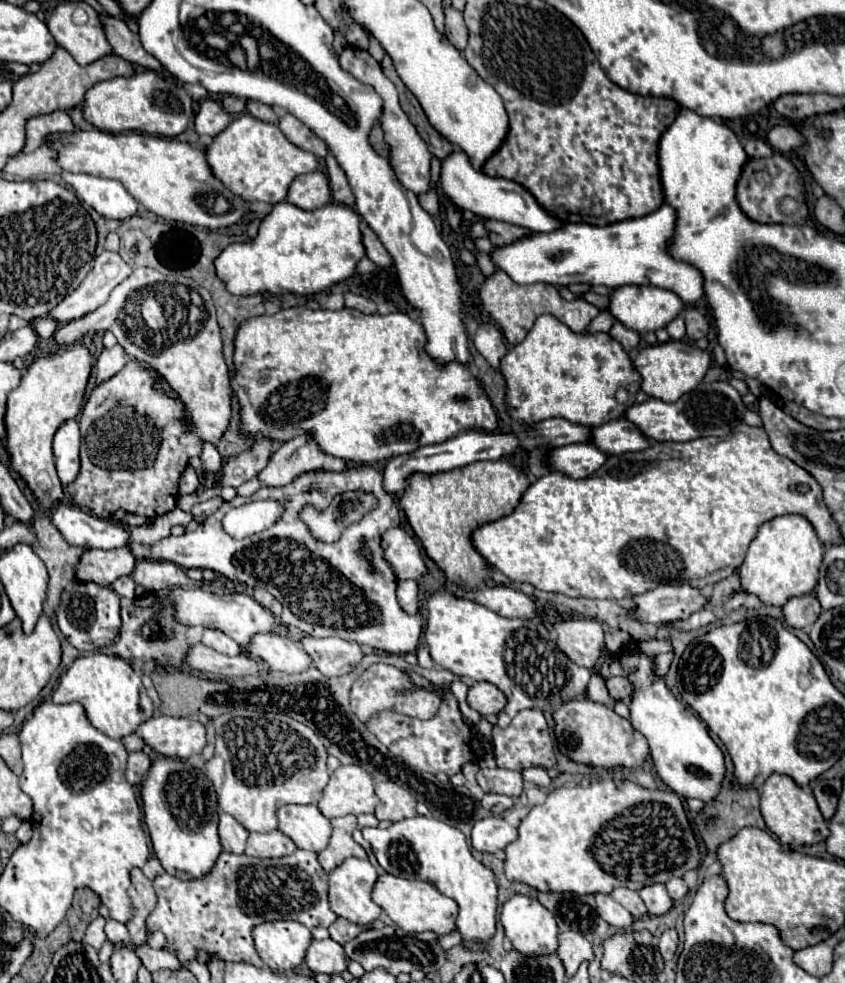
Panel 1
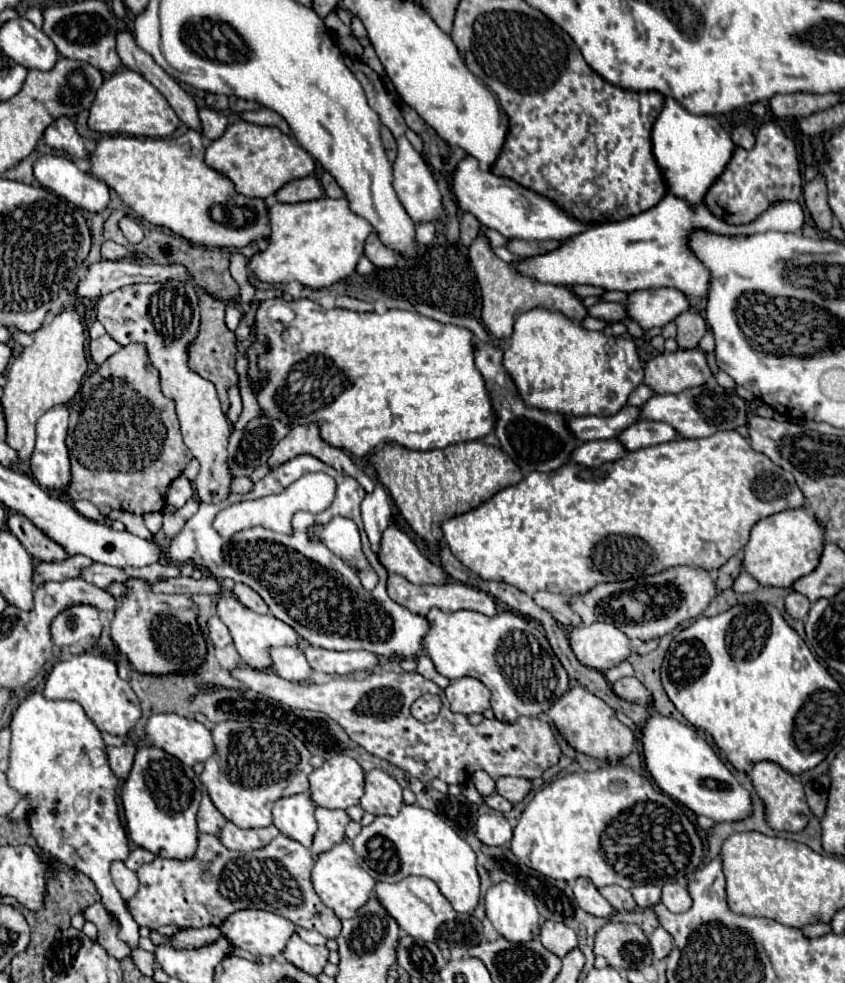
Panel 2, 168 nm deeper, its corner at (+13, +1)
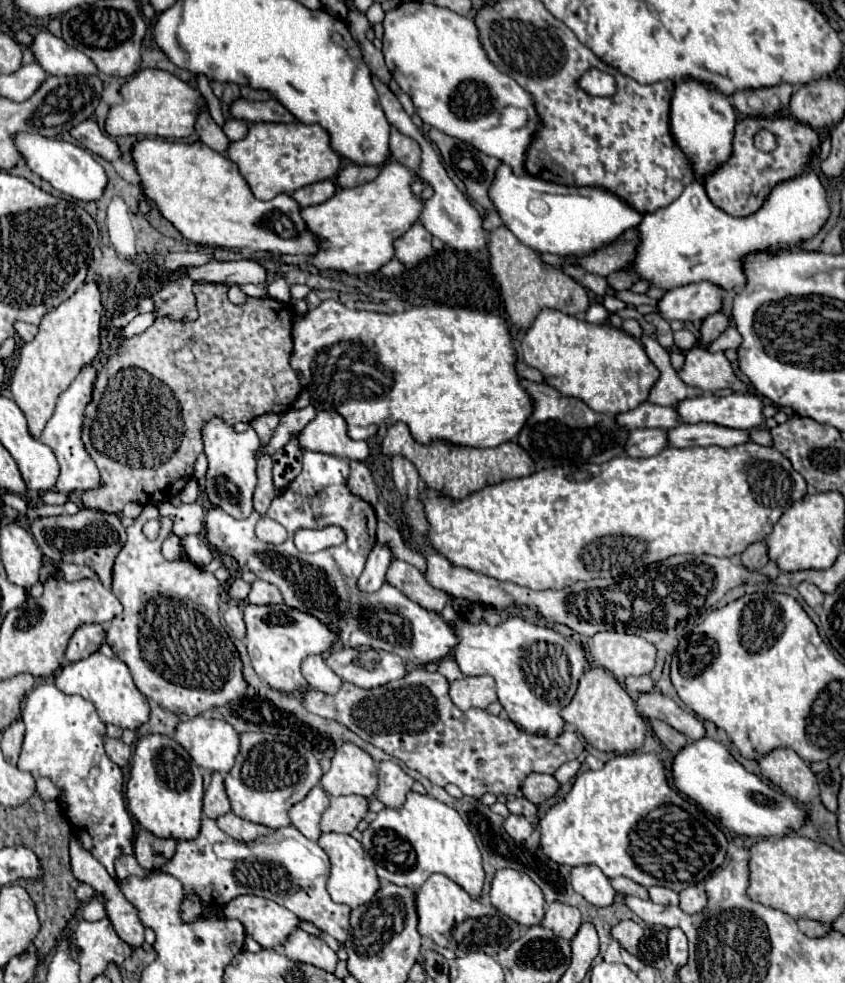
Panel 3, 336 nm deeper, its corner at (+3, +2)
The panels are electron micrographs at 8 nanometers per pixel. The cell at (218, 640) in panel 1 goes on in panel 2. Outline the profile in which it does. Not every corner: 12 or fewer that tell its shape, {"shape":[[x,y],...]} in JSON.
{"shape":[[219,617],[207,621],[209,637],[215,649],[227,647],[231,635]]}

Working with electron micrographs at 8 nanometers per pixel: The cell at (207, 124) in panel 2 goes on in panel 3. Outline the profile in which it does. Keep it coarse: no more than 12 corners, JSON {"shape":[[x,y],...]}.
{"shape":[[231,118],[223,132],[231,142],[245,138],[247,122]]}

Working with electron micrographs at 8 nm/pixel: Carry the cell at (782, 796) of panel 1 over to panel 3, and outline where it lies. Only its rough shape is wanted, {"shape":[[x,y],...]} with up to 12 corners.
{"shape":[[791,748],[759,758],[765,778],[793,800],[819,794],[809,764]]}

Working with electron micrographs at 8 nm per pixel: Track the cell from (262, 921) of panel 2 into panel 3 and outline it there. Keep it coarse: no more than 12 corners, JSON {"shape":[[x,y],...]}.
{"shape":[[253,894],[221,910],[263,948],[281,946],[299,926],[291,910]]}

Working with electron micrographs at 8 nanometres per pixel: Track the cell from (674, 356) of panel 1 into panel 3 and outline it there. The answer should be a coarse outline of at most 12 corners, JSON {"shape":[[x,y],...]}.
{"shape":[[685,352],[679,378],[689,386],[735,392],[749,386],[723,352]]}

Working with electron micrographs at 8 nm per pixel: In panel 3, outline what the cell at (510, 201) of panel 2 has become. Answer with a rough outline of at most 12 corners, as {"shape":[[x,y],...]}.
{"shape":[[497,168],[489,198],[519,242],[593,254],[643,214],[609,190]]}

